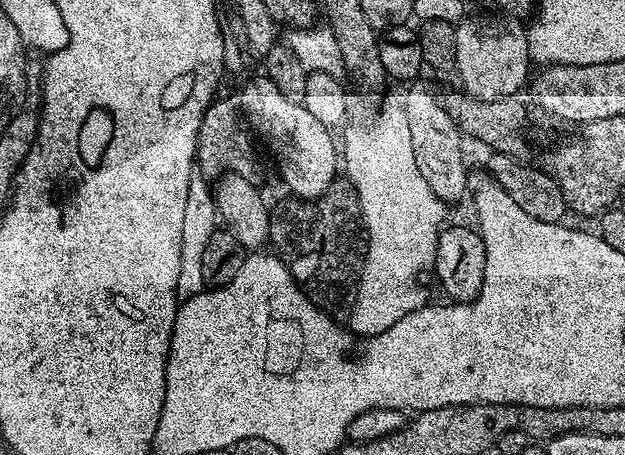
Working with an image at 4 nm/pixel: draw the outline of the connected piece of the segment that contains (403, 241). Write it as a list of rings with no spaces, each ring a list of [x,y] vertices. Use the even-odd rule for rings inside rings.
[[[399,100],[382,102],[380,113],[368,113],[361,121],[350,125],[343,130],[342,169],[348,172],[347,184],[360,204],[362,225],[366,230],[366,256],[360,286],[356,289],[356,302],[352,304],[350,328],[357,335],[373,337],[394,327],[394,323],[410,315],[410,311],[418,311],[429,304],[428,277],[430,281],[430,274],[436,268],[436,244],[445,224],[446,205],[430,191],[430,183],[422,179],[422,171],[418,171],[418,163],[414,163],[410,127]]]

